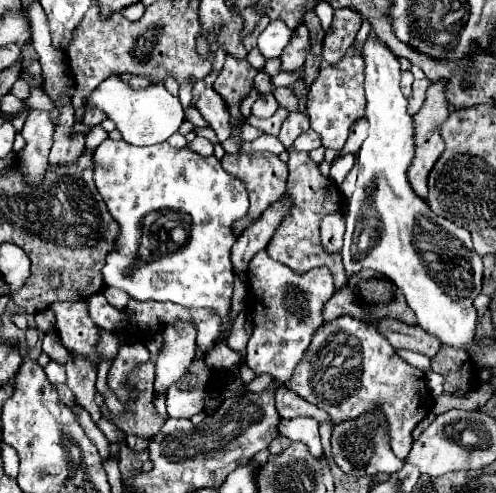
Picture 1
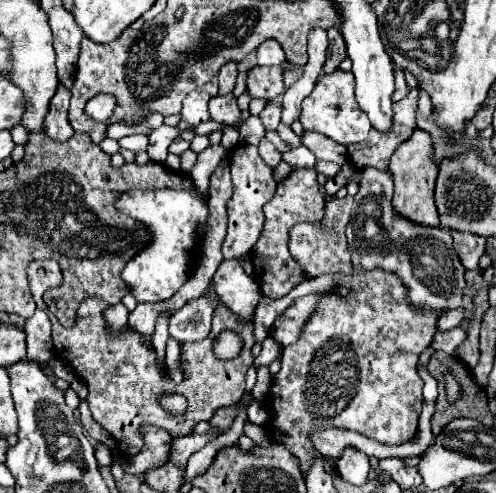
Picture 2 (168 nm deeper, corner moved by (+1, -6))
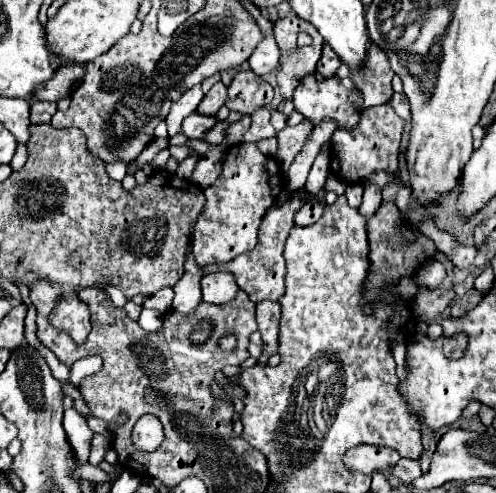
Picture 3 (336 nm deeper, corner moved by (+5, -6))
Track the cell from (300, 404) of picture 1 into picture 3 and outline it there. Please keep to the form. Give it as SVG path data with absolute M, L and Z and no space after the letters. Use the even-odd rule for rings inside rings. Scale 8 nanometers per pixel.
M359 444L357 448L349 448L349 452L345 452L345 466L353 472L371 474L373 470L387 470L387 466L399 462L399 458L399 452L381 446Z

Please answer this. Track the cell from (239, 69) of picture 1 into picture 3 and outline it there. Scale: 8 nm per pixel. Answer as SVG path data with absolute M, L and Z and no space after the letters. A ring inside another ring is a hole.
M193 112L193 116L187 116L187 120L183 122L183 134L189 138L201 138L207 130L215 126L215 122L215 116L203 116Z

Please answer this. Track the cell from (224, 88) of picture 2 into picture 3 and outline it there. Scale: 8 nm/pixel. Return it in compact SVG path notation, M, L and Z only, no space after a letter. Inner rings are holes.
M219 80L203 98L203 104L197 108L199 114L215 114L227 100L227 86Z

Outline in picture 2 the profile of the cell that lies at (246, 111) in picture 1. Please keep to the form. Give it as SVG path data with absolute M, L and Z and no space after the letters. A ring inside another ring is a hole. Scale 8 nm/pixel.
M249 116L249 118L241 124L239 134L241 134L241 140L243 140L243 142L257 146L257 144L265 138L265 126L261 124L259 116Z

